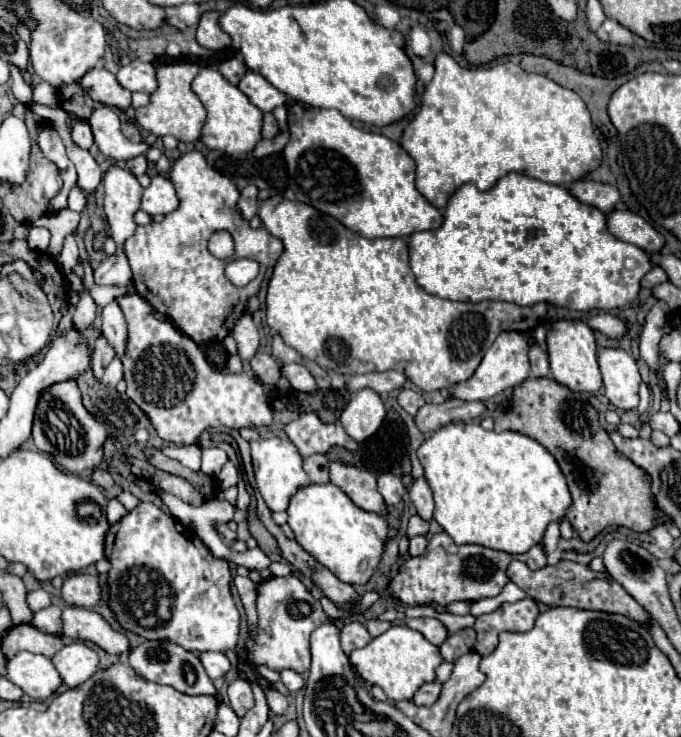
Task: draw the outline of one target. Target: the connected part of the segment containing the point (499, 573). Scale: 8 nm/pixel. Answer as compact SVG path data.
M439 532L429 540L427 552L423 556L407 558L403 562L399 574L389 584L389 594L407 606L417 606L417 604L445 606L455 600L475 602L479 598L497 596L503 590L503 586L509 582L505 570L507 564L513 560L525 562L531 570L539 570L547 564L547 556L541 544L533 546L525 554L507 554L485 546L471 546L471 544L457 546L447 532Z

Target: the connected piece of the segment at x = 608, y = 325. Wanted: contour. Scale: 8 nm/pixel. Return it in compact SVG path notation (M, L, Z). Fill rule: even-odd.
M611 314L591 316L591 318L587 318L587 324L593 330L597 330L597 332L609 336L609 338L619 338L625 332L625 322L619 320L619 318L615 318L615 316L611 316Z

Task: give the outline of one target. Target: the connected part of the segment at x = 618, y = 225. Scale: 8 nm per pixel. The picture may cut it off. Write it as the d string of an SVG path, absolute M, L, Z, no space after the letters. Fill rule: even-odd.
M615 208L613 212L609 212L607 228L615 238L635 244L645 252L659 252L663 248L663 236L631 210Z

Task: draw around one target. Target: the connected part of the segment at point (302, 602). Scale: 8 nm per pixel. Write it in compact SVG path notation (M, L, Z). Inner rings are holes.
M295 574L289 576L271 576L257 586L257 634L247 632L247 660L253 666L267 666L275 672L291 668L299 674L307 672L311 666L309 636L315 626L321 626L327 620L327 614L321 608L321 602L311 596L309 590L297 580Z

